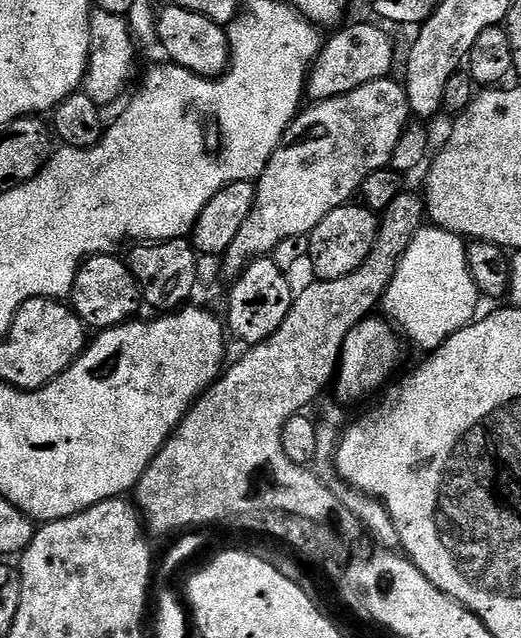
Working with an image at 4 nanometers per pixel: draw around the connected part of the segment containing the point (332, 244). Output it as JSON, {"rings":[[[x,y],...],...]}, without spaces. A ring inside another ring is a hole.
{"rings":[[[349,203],[332,209],[318,227],[308,234],[307,260],[312,261],[315,276],[322,281],[342,279],[342,275],[350,275],[350,271],[358,271],[362,263],[366,263],[366,255],[370,255],[370,247],[374,247],[374,239],[380,226],[379,216],[363,203]]]}

